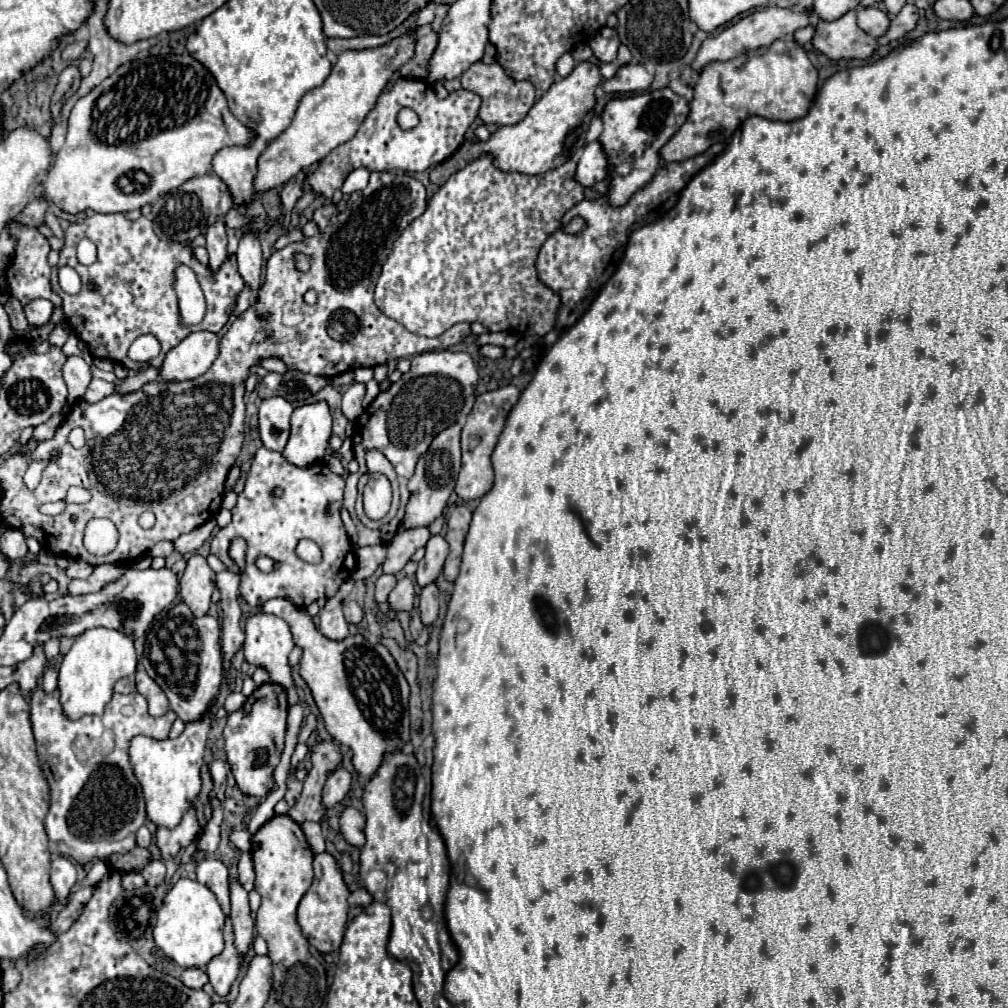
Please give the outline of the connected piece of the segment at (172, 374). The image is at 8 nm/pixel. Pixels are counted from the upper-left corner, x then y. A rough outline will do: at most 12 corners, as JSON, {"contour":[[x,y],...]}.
{"contour":[[190,333],[166,353],[160,381],[188,381],[218,355],[214,333]]}

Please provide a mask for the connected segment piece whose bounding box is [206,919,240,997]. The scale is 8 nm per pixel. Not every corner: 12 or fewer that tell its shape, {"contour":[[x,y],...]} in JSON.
{"contour":[[226,919],[226,947],[208,963],[210,985],[220,997],[240,973],[232,945],[232,923]]}

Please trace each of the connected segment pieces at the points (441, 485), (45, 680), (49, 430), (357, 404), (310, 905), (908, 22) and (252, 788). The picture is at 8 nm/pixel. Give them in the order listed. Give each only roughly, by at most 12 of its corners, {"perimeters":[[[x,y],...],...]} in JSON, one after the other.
{"perimeters":[[[460,425],[438,433],[408,481],[400,531],[442,515],[460,469]],[[50,665],[42,675],[44,691],[52,691],[58,685],[58,667]],[[64,415],[50,417],[34,429],[24,453],[36,449],[40,441],[52,439],[64,423]],[[352,383],[342,395],[342,413],[356,421],[360,417],[364,383]],[[314,855],[314,883],[298,905],[308,943],[336,953],[350,891],[336,859]],[[904,5],[892,17],[878,45],[904,37],[918,21],[916,5]],[[260,685],[228,715],[226,755],[244,795],[274,787],[288,699]]]}

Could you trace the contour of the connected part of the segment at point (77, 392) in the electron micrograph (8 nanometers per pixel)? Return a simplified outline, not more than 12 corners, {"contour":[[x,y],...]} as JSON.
{"contour":[[68,357],[64,381],[68,401],[84,399],[92,381],[90,365],[82,357]]}

